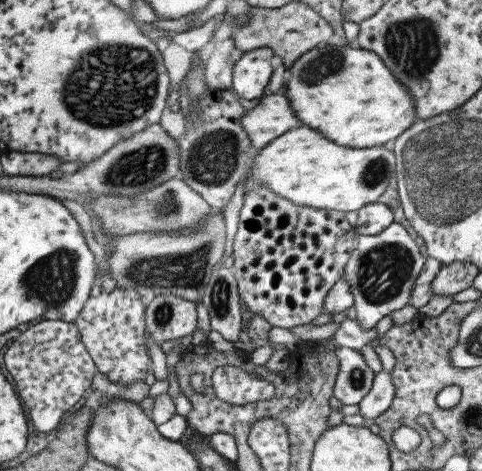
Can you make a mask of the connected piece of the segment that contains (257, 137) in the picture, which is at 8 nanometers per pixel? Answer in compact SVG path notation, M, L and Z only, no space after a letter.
M267 93L261 98L261 103L247 110L241 119L243 128L247 130L254 152L261 151L273 139L281 137L289 129L301 126L295 110L289 104L285 93Z

